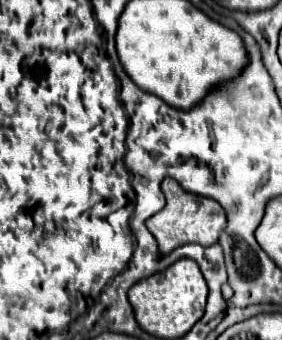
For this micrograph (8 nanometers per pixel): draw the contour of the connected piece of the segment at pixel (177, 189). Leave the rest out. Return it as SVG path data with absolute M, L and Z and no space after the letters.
M166 177L162 181L162 193L166 197L164 209L160 209L156 215L152 215L146 221L146 227L150 229L150 233L158 241L158 247L162 253L170 253L176 247L186 245L186 243L214 245L218 241L222 229L226 227L226 215L224 215L224 209L214 199L188 193L170 177Z

